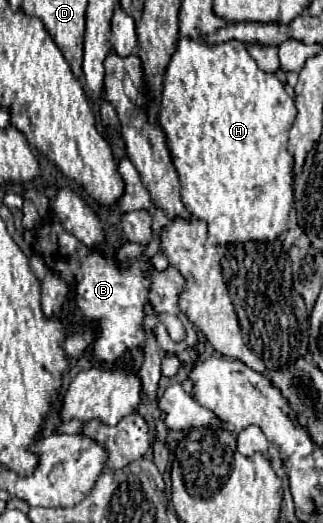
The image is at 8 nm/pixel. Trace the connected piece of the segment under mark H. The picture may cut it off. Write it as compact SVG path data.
M179 39L177 49L171 57L171 63L165 71L165 81L163 81L163 95L161 95L161 109L159 109L159 123L167 135L173 165L179 173L181 181L181 199L185 203L185 209L197 217L207 221L209 225L209 237L207 241L213 245L223 245L223 243L247 243L247 241L259 241L259 243L271 243L279 239L287 231L287 221L289 221L289 209L293 205L293 157L287 151L287 139L289 139L289 129L297 117L297 107L293 97L287 95L283 83L273 75L257 67L257 63L251 59L247 53L245 43L241 41L227 41L221 45L205 45L201 41L193 39Z

